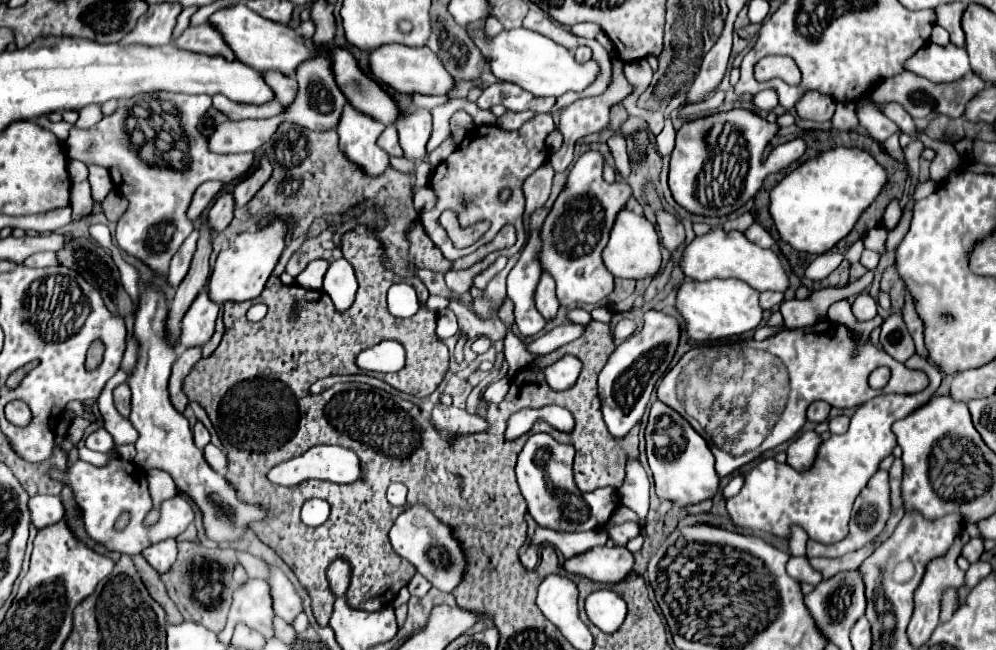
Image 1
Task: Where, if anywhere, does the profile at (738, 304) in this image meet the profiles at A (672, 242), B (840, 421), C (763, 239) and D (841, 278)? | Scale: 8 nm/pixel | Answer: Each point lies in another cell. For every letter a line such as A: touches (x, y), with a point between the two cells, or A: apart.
A: apart
B: apart
C: apart
D: apart

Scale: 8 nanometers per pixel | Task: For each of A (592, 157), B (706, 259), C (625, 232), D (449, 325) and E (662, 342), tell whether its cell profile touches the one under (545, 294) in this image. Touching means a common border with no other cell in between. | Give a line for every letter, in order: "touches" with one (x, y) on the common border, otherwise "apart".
A: touches (554, 285)
B: apart
C: apart
D: apart
E: apart

